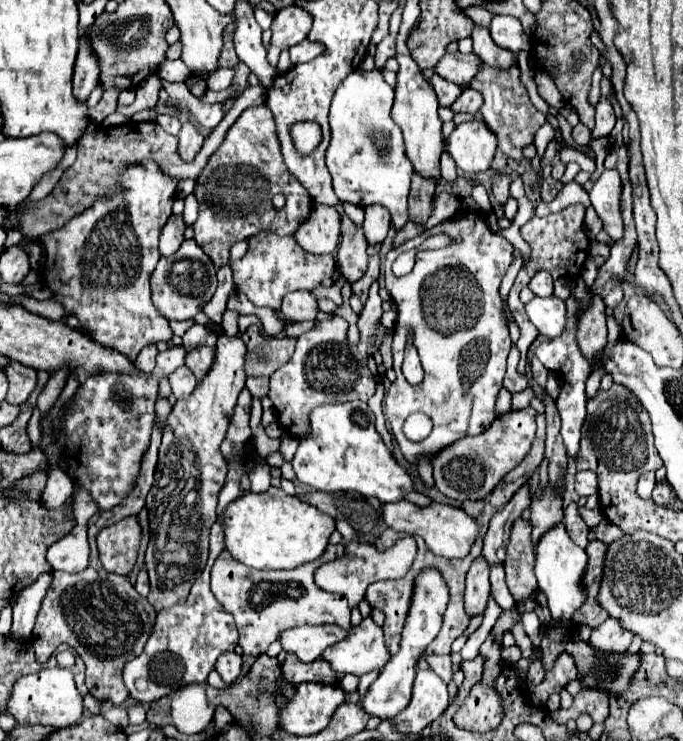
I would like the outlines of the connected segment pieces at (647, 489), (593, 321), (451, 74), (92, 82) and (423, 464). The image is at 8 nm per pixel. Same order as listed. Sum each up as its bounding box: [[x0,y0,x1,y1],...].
[[638,473,656,499],[578,297,606,357],[434,53,482,87],[74,37,98,103],[417,456,434,488]]

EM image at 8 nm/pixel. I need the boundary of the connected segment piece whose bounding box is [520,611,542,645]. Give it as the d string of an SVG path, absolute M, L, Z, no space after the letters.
M520 613L520 619L522 619L522 625L524 625L524 631L528 633L528 637L532 639L534 645L540 643L540 621L536 617L536 613Z

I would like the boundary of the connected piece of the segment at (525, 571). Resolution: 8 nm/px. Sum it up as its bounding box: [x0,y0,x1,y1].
[506,517,536,601]

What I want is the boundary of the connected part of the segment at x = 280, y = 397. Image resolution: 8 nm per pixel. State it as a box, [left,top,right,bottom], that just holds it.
[268,317,376,437]

